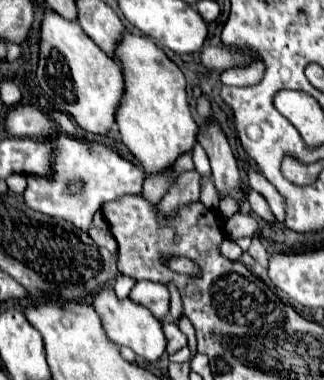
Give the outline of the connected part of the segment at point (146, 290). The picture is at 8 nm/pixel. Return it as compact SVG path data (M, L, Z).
M137 282L129 294L129 298L141 306L145 306L147 310L151 310L151 314L155 318L163 318L169 310L169 296L167 296L167 288L163 284L157 282Z

